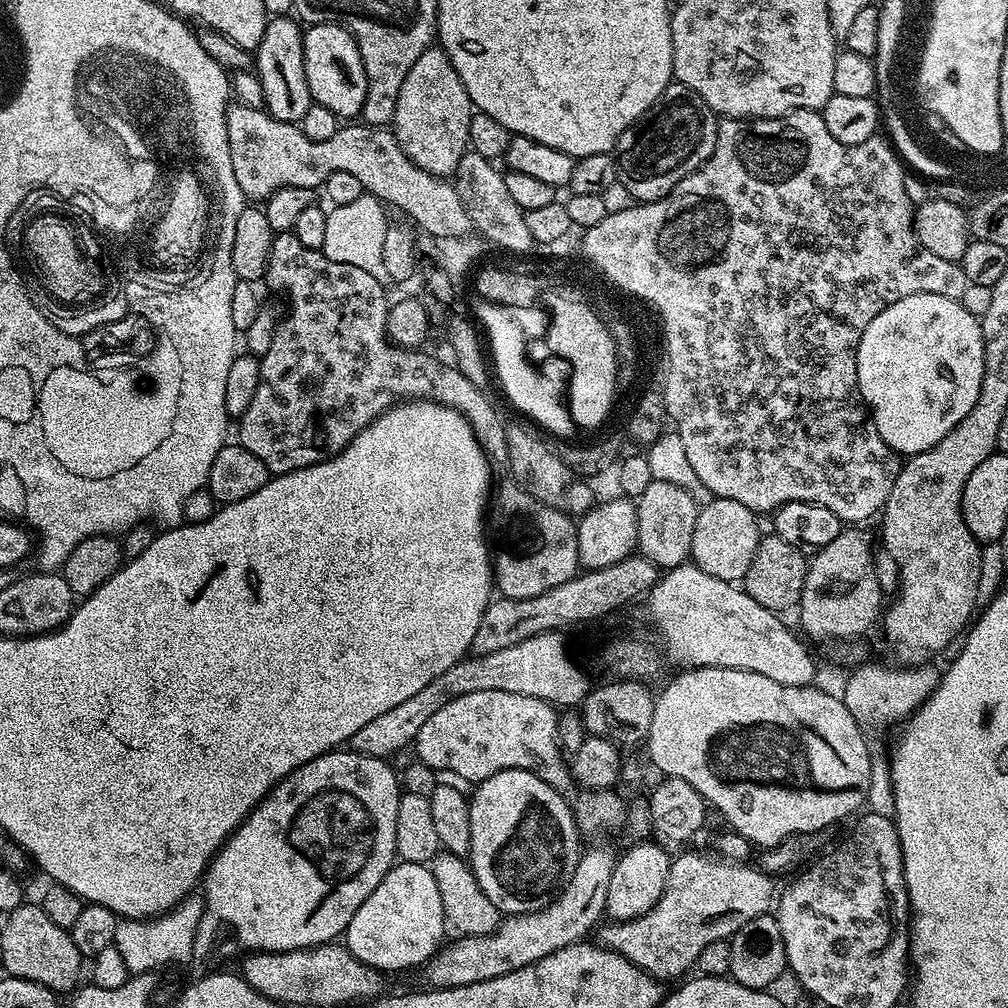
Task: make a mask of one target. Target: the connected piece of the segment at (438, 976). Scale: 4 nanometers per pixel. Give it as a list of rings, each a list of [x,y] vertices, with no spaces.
[[[596,844],[593,848],[587,847],[581,851],[580,865],[574,870],[570,882],[545,908],[539,908],[536,912],[509,915],[490,934],[460,936],[453,944],[445,943],[426,965],[428,980],[432,983],[429,985],[439,990],[486,982],[490,978],[522,970],[522,966],[530,966],[546,958],[546,954],[554,954],[566,946],[581,943],[587,937],[584,935],[592,927],[595,929],[605,915],[606,893],[610,891],[610,874],[614,874],[617,859],[617,853],[612,853],[604,844]]]

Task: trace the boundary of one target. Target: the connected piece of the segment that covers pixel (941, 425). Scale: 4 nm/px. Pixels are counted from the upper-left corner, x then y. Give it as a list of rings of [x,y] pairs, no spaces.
[[[910,294],[910,298],[898,298],[894,306],[886,306],[886,310],[862,330],[862,338],[856,347],[858,390],[868,406],[870,419],[885,442],[897,454],[917,456],[942,442],[942,438],[974,410],[982,390],[985,362],[984,335],[977,316],[963,308],[959,300],[951,300],[942,294]]]

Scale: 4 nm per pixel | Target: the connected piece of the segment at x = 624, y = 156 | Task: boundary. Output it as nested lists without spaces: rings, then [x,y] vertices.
[[[679,82],[669,84],[668,89],[658,98],[658,102],[654,102],[654,106],[646,110],[644,117],[635,120],[618,138],[614,155],[620,171],[619,184],[626,186],[626,190],[630,190],[632,199],[636,202],[660,200],[666,194],[670,194],[670,190],[674,190],[674,186],[678,186],[682,178],[701,168],[710,158],[710,154],[714,154],[717,123],[716,113],[701,98],[699,92],[690,90],[685,84]]]

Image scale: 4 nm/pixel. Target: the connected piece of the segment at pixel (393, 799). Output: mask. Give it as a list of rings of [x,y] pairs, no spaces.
[[[351,750],[328,752],[325,756],[306,762],[296,768],[284,780],[279,780],[268,792],[268,797],[242,821],[236,831],[220,847],[216,857],[208,865],[202,881],[204,914],[196,935],[194,957],[199,960],[228,960],[231,956],[254,952],[287,952],[299,948],[317,948],[319,944],[332,944],[348,931],[350,918],[378,890],[378,882],[386,878],[393,864],[397,863],[396,831],[398,830],[398,804],[402,795],[402,785],[397,769],[392,769],[387,759],[378,756],[362,756]]]

